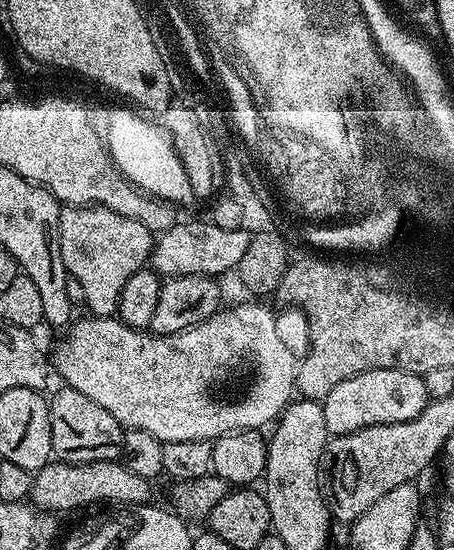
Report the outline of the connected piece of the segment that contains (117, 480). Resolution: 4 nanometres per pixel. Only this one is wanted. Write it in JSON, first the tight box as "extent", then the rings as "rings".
{"extent":[31,461,153,513],"rings":[[[94,461],[93,463],[49,462],[48,466],[35,472],[32,481],[31,502],[42,511],[75,513],[81,507],[89,507],[91,503],[111,503],[113,505],[144,505],[152,495],[153,484],[149,480],[138,477],[138,473],[130,473],[123,462]]]}

